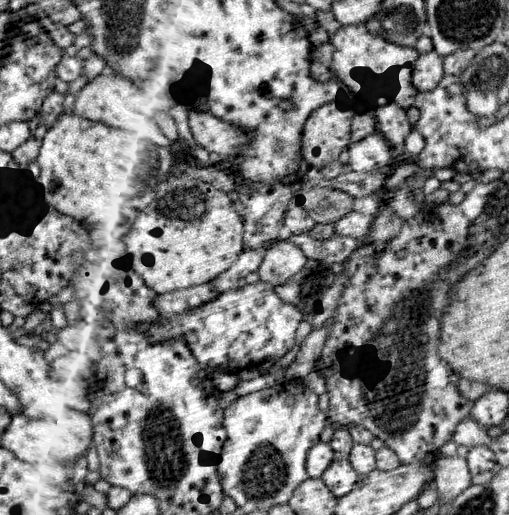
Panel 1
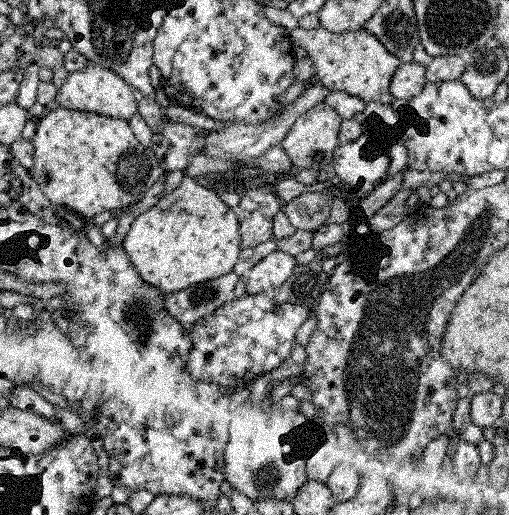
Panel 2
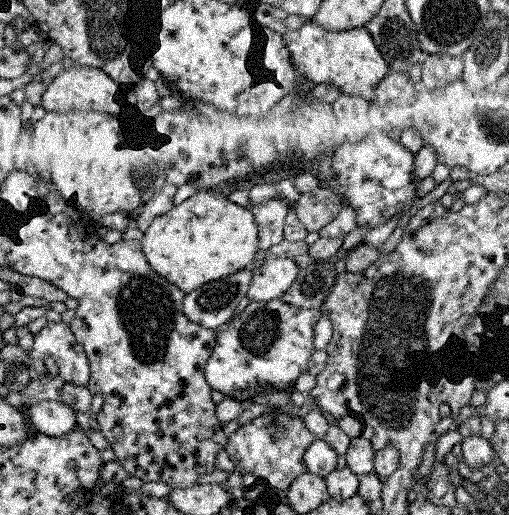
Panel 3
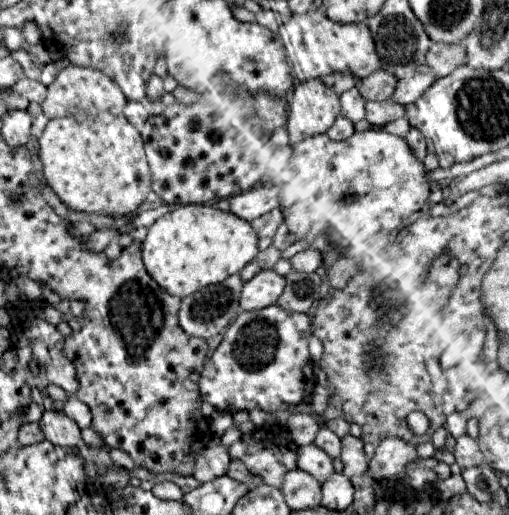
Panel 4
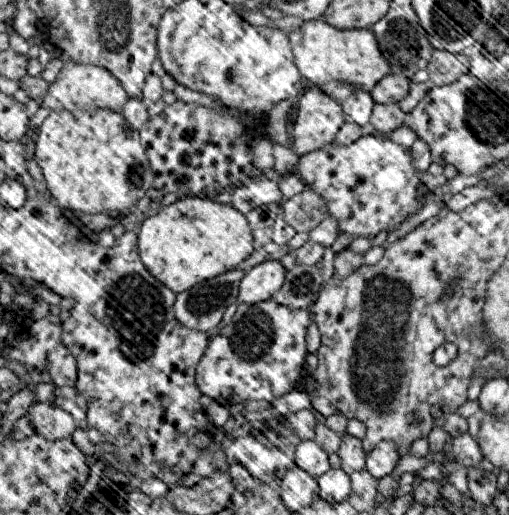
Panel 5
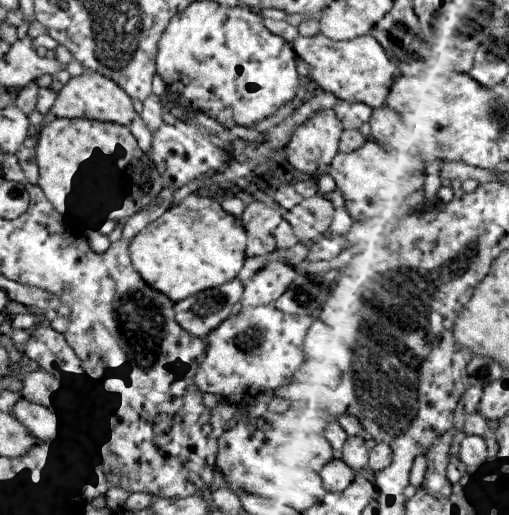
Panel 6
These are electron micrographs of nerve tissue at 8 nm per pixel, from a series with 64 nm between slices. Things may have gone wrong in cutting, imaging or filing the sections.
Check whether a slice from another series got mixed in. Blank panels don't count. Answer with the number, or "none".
none

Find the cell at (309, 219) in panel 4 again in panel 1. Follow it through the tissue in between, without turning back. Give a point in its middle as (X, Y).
(324, 206)

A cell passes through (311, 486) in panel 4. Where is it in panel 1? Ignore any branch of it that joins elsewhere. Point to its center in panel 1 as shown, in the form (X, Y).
(312, 501)

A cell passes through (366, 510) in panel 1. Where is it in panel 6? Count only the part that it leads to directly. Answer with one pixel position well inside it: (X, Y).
(338, 511)

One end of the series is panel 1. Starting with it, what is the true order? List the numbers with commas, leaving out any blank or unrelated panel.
1, 2, 6, 3, 5, 4

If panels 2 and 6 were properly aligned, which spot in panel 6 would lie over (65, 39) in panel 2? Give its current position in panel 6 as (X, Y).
(69, 48)

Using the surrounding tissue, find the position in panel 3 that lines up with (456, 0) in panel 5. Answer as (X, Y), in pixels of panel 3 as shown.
(449, 1)

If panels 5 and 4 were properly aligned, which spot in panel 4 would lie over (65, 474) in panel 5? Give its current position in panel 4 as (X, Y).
(70, 479)

